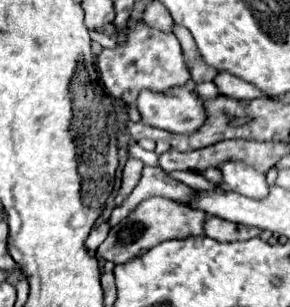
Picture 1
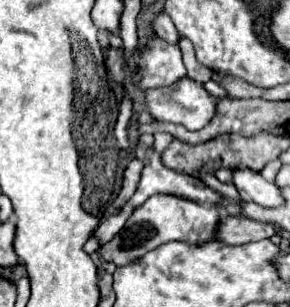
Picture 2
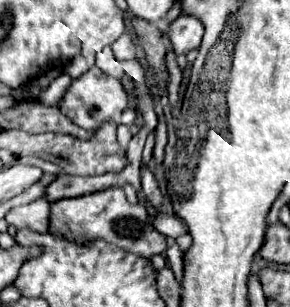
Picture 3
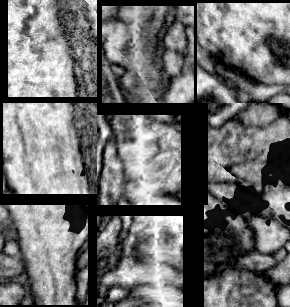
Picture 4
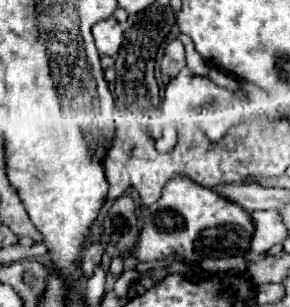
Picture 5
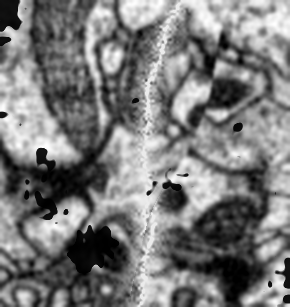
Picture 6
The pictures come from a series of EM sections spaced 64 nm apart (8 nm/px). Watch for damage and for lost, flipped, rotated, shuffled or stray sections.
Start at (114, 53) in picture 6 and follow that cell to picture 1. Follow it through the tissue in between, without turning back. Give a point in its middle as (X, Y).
(99, 11)

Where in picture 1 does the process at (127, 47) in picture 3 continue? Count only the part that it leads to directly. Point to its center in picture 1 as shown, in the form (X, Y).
(154, 14)

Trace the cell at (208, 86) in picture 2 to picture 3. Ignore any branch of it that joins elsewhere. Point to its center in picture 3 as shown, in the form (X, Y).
(54, 94)

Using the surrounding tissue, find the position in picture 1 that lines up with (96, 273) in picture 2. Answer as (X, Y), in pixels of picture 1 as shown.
(97, 273)

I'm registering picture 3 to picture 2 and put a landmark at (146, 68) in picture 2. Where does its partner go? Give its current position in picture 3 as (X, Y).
(153, 77)

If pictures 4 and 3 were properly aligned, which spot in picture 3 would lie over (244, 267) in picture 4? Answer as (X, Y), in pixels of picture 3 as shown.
(55, 258)

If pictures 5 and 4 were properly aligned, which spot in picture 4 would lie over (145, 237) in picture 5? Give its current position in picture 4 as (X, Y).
(132, 262)

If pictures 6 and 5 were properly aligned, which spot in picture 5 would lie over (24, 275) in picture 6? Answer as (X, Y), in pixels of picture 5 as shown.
(34, 256)

